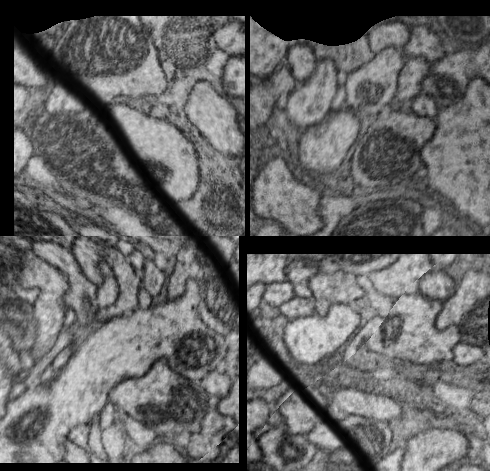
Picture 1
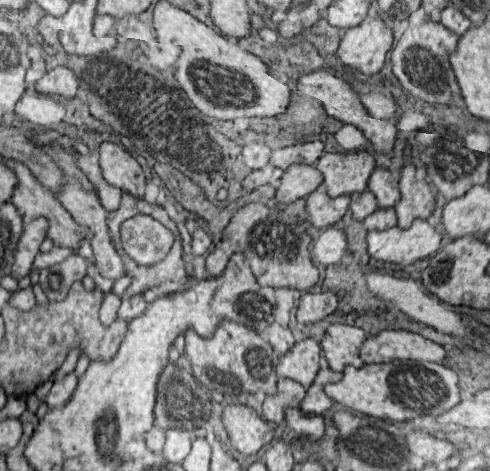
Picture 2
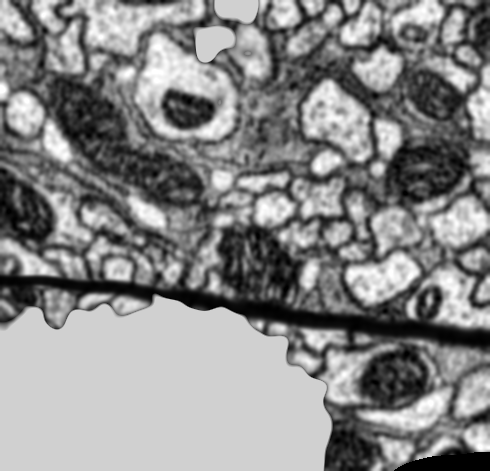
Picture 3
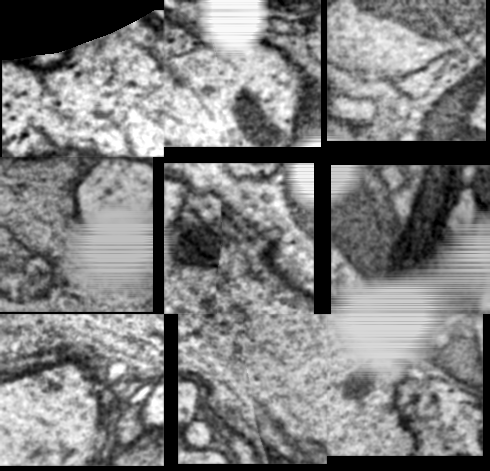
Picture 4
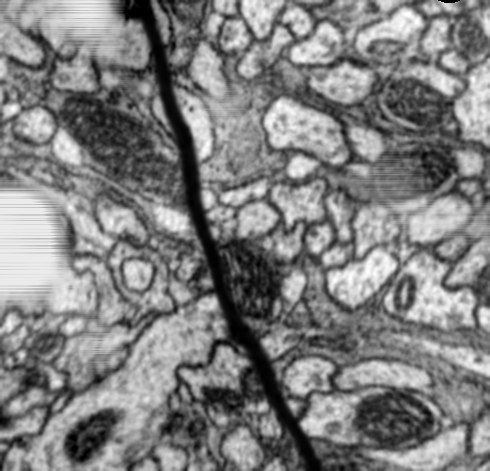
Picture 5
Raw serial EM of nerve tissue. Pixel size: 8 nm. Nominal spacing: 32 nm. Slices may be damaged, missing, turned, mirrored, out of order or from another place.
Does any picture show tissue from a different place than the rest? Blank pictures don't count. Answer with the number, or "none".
4

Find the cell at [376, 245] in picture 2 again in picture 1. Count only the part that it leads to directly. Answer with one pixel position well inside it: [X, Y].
[311, 339]

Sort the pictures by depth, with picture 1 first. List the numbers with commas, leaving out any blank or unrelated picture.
1, 3, 5, 2

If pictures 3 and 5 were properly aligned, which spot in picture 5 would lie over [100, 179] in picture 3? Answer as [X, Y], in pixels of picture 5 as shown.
[117, 187]

